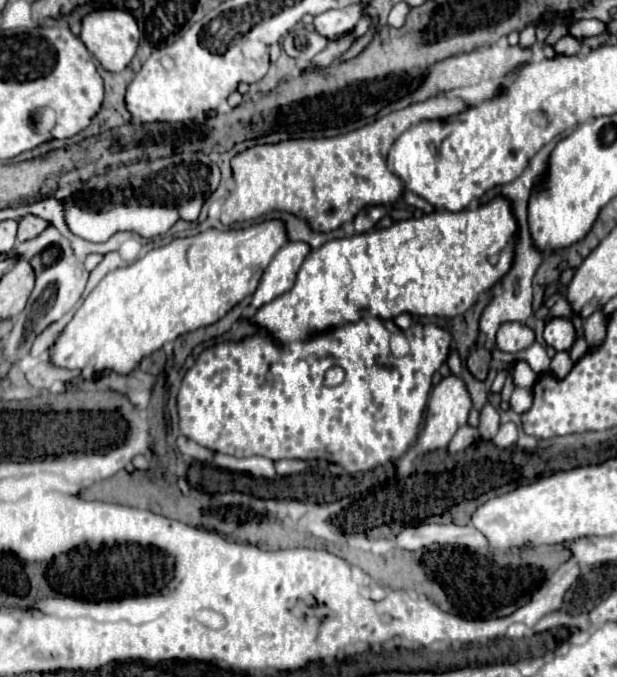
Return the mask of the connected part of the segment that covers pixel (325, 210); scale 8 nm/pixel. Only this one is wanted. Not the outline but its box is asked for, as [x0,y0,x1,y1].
[220,96,470,232]

